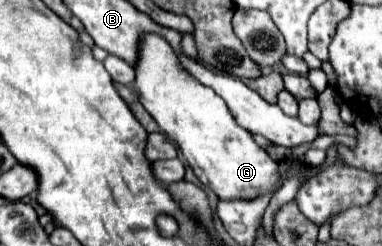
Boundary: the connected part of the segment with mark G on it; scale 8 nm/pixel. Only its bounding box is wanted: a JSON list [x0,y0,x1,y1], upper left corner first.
[134,34,282,200]

